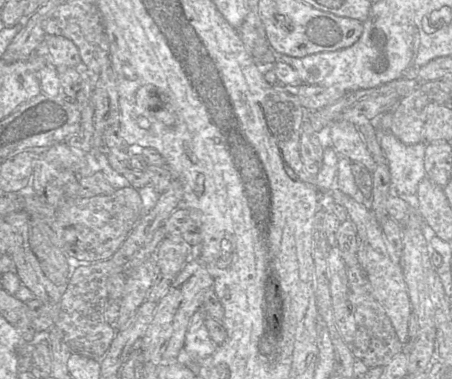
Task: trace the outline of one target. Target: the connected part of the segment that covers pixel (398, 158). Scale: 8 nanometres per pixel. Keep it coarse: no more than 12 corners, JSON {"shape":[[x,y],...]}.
{"shape":[[379,132],[392,192],[415,199],[425,178],[426,143]]}

